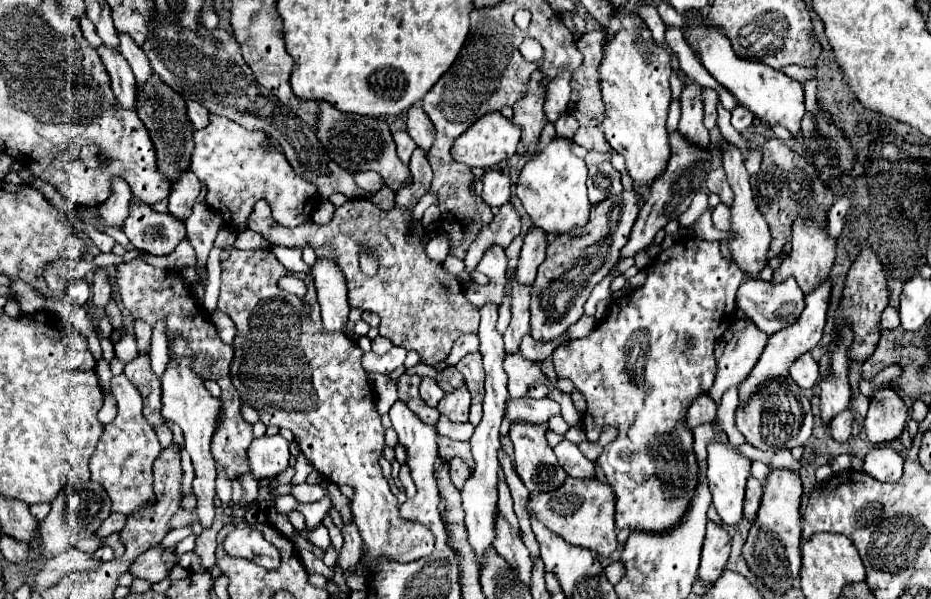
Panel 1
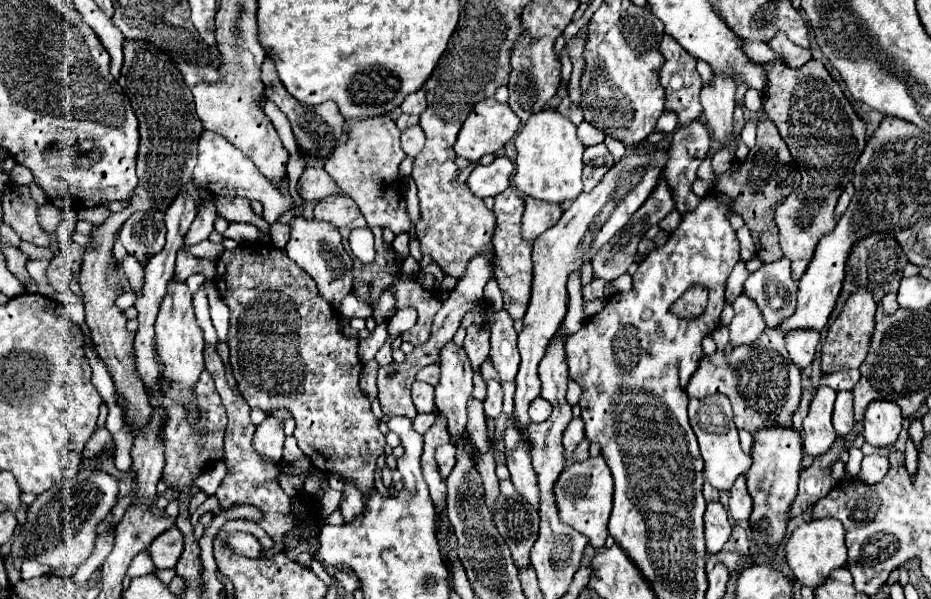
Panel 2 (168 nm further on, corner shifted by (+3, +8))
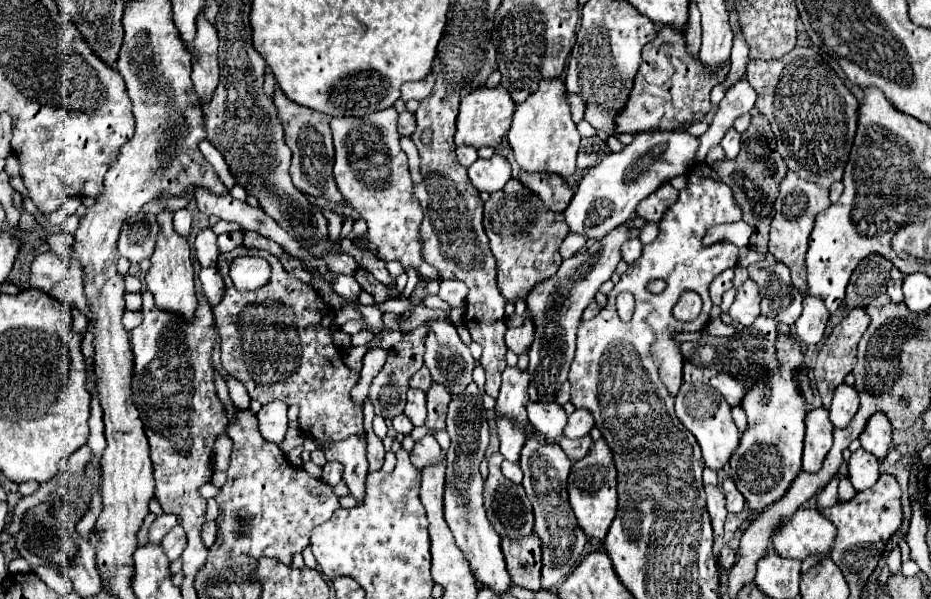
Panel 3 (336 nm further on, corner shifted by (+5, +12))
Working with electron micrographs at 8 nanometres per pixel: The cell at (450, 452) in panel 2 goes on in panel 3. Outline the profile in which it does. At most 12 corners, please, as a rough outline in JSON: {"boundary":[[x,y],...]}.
{"boundary":[[432,435],[416,441],[410,461],[418,469],[444,459]]}

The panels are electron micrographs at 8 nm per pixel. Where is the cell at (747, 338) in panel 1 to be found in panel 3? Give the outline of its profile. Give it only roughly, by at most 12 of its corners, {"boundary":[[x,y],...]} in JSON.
{"boundary":[[752,279],[738,289],[730,317],[752,325],[760,315],[760,289]]}

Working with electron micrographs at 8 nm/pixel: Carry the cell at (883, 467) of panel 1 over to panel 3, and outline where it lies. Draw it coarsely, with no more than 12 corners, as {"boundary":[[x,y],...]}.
{"boundary":[[864,449],[848,461],[854,489],[872,487],[880,477],[880,463]]}

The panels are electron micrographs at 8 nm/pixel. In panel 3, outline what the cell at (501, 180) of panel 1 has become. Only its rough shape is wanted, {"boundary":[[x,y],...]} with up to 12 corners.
{"boundary":[[502,155],[476,159],[468,179],[478,191],[500,191],[510,179]]}

